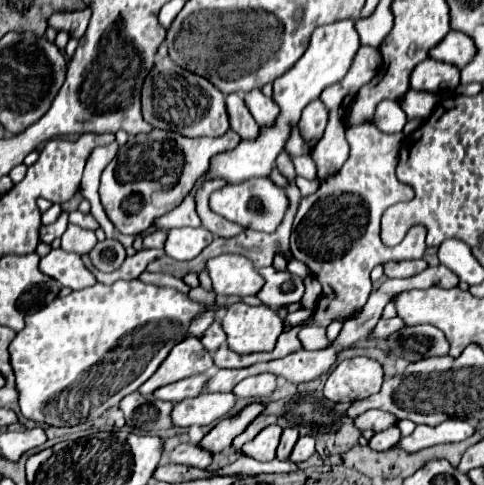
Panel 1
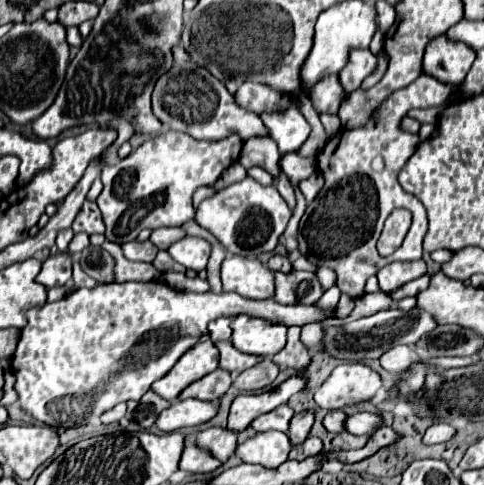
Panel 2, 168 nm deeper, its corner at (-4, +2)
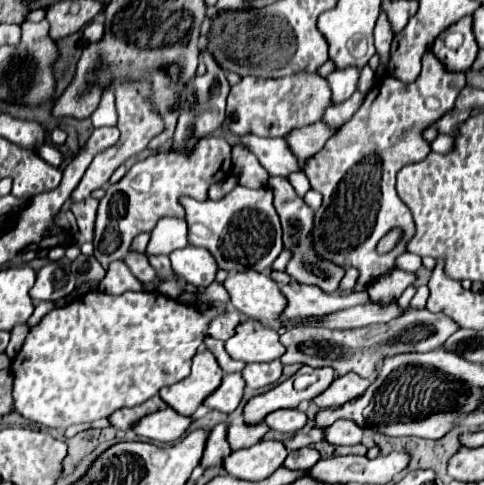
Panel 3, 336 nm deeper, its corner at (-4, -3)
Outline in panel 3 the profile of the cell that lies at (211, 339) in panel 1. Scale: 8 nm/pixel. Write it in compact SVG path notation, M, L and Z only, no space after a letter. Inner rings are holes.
M230 310L226 314L220 314L216 316L210 326L208 326L208 336L212 338L218 338L218 340L228 340L232 334L234 334L234 328L238 326L240 322L240 314L236 310Z

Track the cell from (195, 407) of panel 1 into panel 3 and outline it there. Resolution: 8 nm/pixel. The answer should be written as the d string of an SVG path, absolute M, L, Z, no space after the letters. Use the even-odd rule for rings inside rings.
M166 408L166 410L160 410L160 412L144 416L134 426L134 432L144 436L144 438L150 438L150 440L166 444L166 442L178 440L188 430L190 424L192 424L190 416L182 416L176 410Z

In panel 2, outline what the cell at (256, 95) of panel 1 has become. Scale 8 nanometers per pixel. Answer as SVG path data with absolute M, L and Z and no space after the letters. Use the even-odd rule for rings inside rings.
M296 107L290 109L290 113L282 113L282 117L270 113L270 117L262 117L262 121L270 129L270 137L276 141L280 153L296 153L310 135L310 125Z

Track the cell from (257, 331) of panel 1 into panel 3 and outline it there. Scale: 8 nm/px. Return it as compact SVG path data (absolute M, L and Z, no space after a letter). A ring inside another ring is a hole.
M248 318L238 324L236 334L226 342L226 352L246 364L272 362L284 354L284 346L274 328Z

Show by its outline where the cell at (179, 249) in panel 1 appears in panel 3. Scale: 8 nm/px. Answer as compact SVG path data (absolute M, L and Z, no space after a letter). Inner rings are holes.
M194 246L174 250L170 254L170 260L174 272L198 288L208 286L214 280L214 274L218 270L214 258L210 258L210 252Z

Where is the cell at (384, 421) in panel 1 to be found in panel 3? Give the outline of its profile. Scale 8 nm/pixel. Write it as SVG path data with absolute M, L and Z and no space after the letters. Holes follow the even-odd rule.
M338 420L326 428L326 442L330 444L340 442L344 446L354 446L360 444L362 436L364 436L364 428L358 428L358 424L350 420Z

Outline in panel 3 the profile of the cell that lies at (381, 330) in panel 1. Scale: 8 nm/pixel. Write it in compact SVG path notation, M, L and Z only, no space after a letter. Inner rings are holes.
M412 310L402 312L402 318L394 318L394 322L362 326L352 330L330 330L330 328L292 328L280 336L286 352L280 358L282 364L308 364L312 368L332 368L336 374L356 372L362 378L368 378L386 354L406 354L406 352L430 352L444 344L458 330L456 322L446 318L444 314L432 314L430 310Z

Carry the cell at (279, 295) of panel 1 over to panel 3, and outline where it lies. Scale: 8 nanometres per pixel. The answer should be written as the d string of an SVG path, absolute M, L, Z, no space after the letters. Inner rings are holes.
M294 280L282 286L282 294L286 296L286 310L284 310L286 318L308 318L308 316L330 314L342 308L365 304L370 300L366 290L347 296L322 294L318 286L302 286L300 282Z

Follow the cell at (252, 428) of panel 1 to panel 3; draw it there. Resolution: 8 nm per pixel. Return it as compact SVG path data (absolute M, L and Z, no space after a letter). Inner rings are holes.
M294 408L292 410L276 410L266 416L266 426L270 430L276 430L276 432L290 436L304 430L306 422L308 422L306 414L302 410L294 410Z

